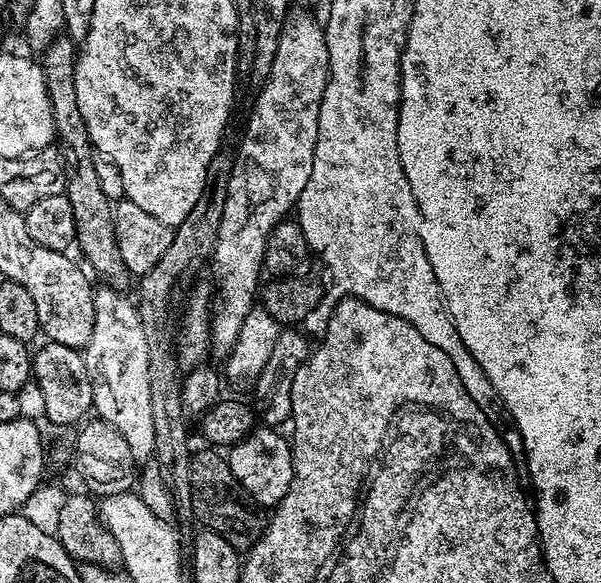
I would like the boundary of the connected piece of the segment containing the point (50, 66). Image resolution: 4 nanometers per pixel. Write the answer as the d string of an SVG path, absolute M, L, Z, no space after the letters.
M59 36L50 41L49 46L40 54L40 65L44 72L44 84L48 88L48 100L52 104L52 120L56 146L68 167L66 175L66 198L72 204L76 216L76 246L82 249L86 257L85 265L95 270L103 278L107 287L119 292L125 291L126 285L132 281L132 275L126 269L124 260L120 258L120 248L116 248L116 232L114 231L114 208L111 200L100 188L96 176L94 157L96 151L90 144L90 137L84 124L84 116L80 116L80 104L76 100L76 80L74 79L74 60L76 44L68 36Z

